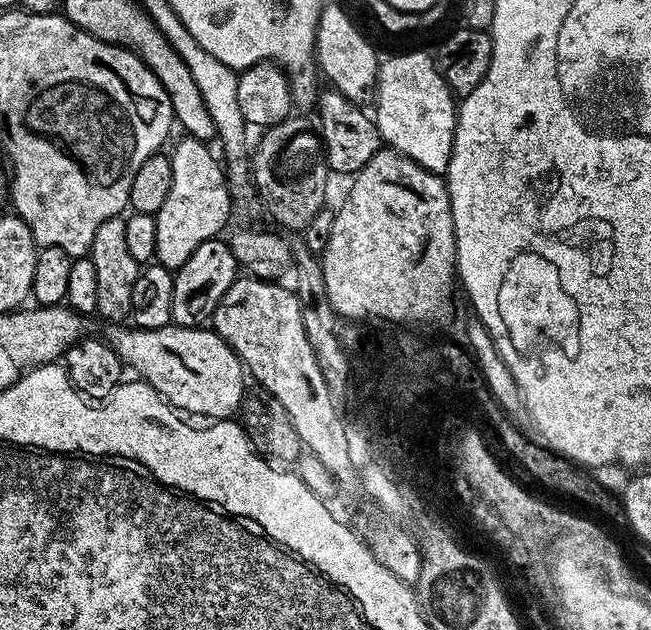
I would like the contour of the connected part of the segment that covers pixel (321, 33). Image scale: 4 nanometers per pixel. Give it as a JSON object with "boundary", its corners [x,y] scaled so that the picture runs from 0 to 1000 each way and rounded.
{"boundary":[[[505,5],[492,14],[492,33],[485,43],[485,98],[490,113],[505,127],[508,138],[525,148],[538,162],[555,168],[573,163],[578,151],[578,125],[584,121],[585,90],[578,90],[578,76],[547,46],[547,38],[521,13],[519,8]]]}

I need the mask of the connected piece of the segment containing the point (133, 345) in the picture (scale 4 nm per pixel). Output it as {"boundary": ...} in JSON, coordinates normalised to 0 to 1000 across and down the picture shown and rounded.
{"boundary":[[[261,513],[247,521],[210,521],[207,517],[172,517],[163,529],[163,538],[172,554],[184,565],[184,571],[198,586],[203,584],[210,598],[247,629],[266,648],[295,660],[321,660],[326,670],[336,670],[361,662],[375,640],[378,614],[378,586],[363,559],[324,519],[281,521]]]}

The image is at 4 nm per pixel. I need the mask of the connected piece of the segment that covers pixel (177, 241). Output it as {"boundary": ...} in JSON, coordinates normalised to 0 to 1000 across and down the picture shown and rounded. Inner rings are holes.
{"boundary":[[[284,214],[281,221],[261,241],[267,289],[261,289],[261,308],[255,321],[249,321],[249,333],[238,340],[243,359],[240,413],[250,425],[266,429],[283,421],[286,410],[292,410],[292,403],[298,403],[310,384],[333,379],[339,373],[338,367],[346,360],[344,368],[352,360],[350,341],[359,330],[339,256],[326,249],[315,224],[303,222],[295,214]]]}

